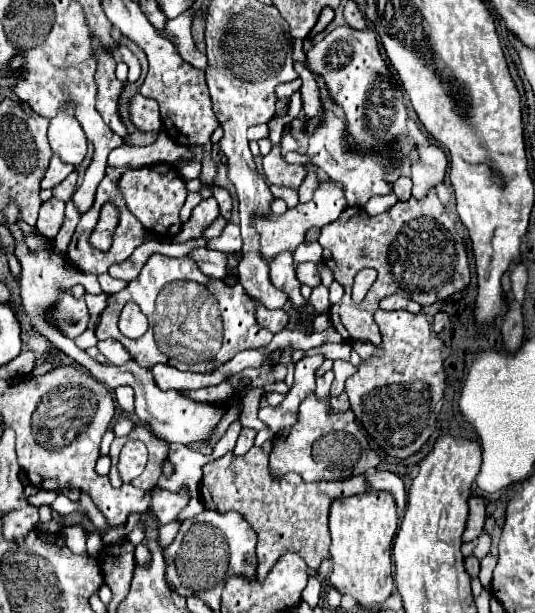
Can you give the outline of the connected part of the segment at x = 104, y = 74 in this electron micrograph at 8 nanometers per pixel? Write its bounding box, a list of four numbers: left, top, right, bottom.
[94,40,128,138]

